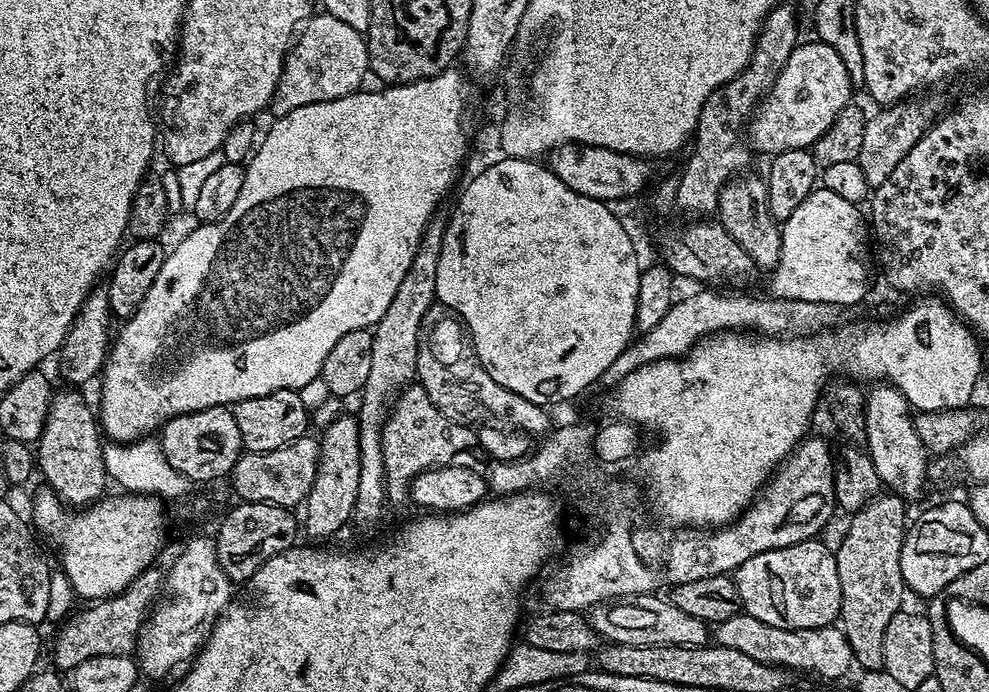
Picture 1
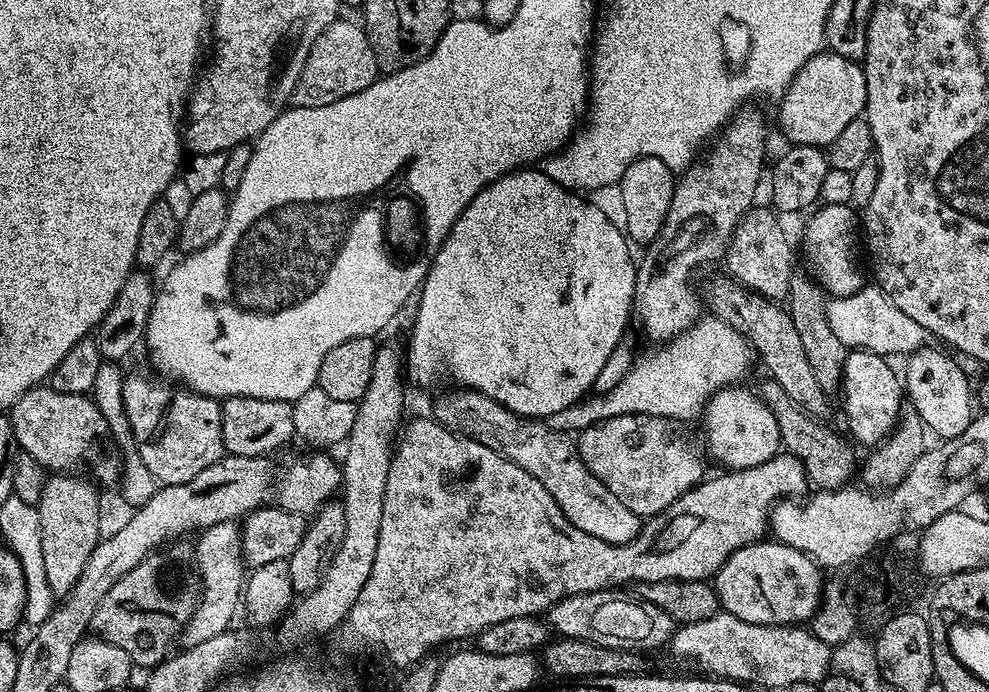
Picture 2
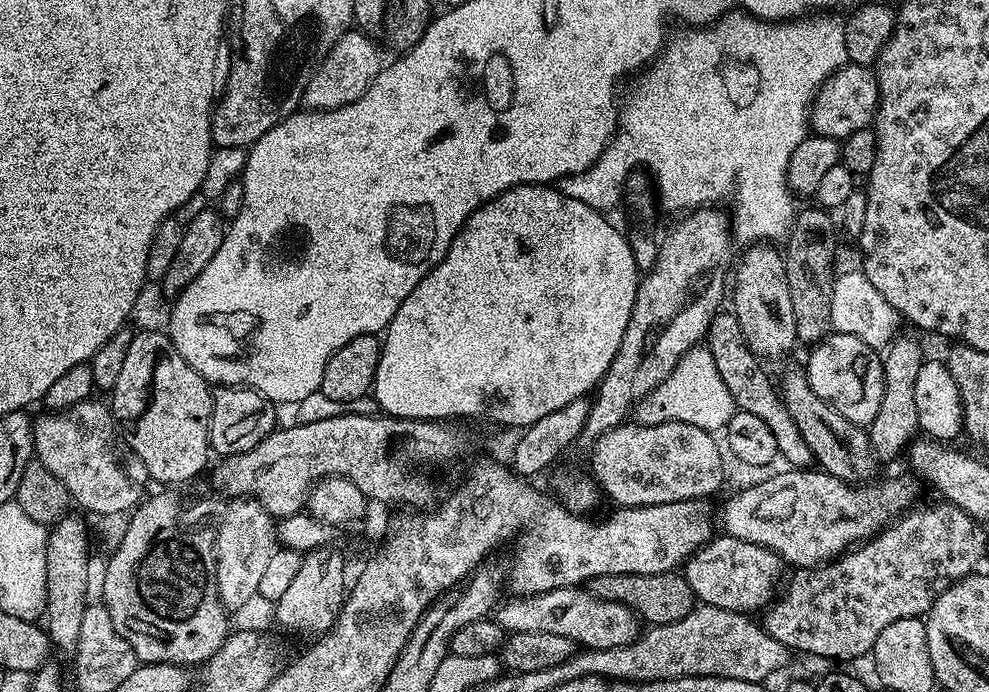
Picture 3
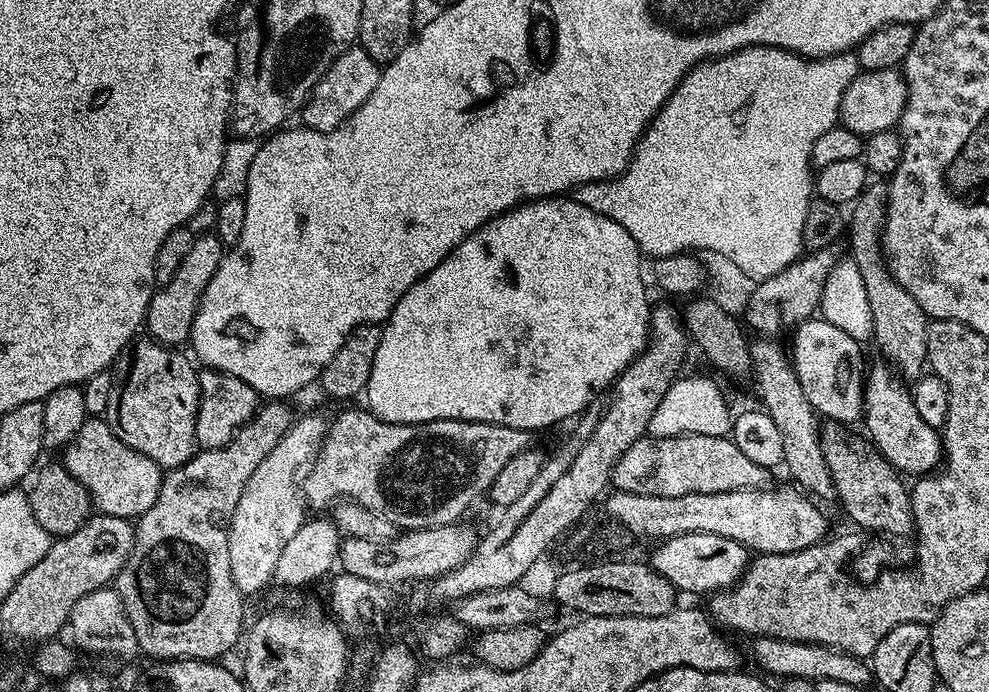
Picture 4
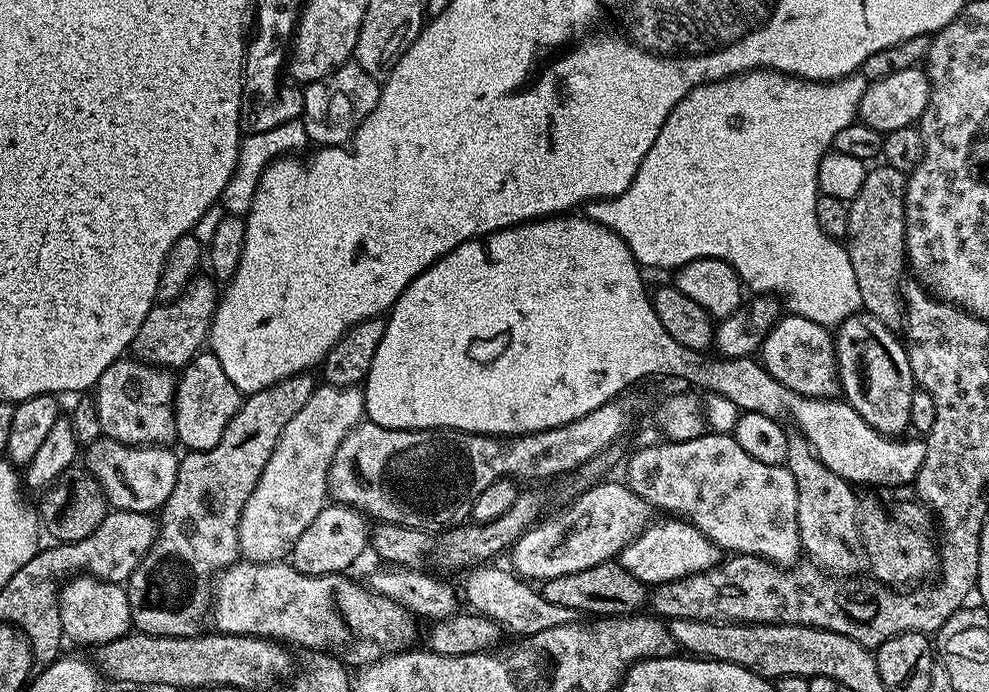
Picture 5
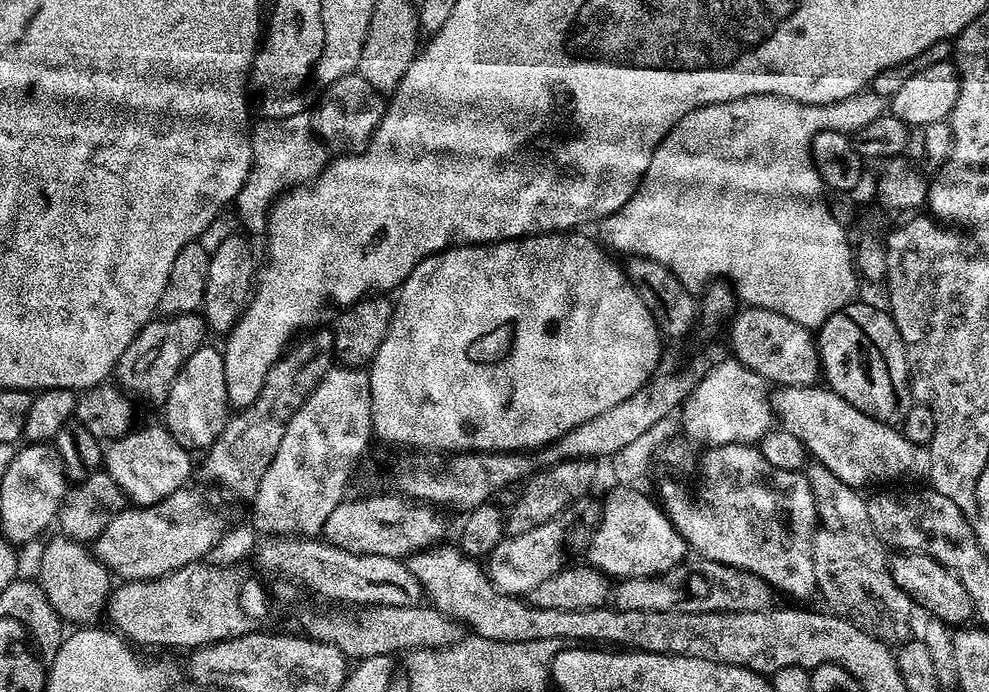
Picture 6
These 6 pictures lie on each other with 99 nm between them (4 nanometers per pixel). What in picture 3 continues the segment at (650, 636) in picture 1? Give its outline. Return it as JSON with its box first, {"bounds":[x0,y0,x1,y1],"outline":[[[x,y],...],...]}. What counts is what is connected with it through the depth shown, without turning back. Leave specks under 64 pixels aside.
{"bounds":[494,587,642,649],"outline":[[[587,587],[546,590],[533,596],[516,596],[495,609],[494,619],[505,633],[558,634],[570,638],[585,649],[613,648],[634,642],[642,631],[642,621],[635,612],[616,602],[606,602],[593,595]]]}

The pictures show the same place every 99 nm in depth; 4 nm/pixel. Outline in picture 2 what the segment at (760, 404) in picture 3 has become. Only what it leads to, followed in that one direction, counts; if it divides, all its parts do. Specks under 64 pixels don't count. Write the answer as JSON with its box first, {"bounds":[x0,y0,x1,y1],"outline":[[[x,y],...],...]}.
{"bounds":[758,378,858,490],"outline":[[[768,378],[765,381],[765,384],[758,388],[758,392],[767,402],[768,409],[776,416],[783,451],[789,456],[796,456],[802,462],[804,472],[807,473],[809,481],[817,489],[827,490],[851,485],[858,472],[858,456],[856,460],[855,452],[857,449],[847,439],[844,441],[834,429],[827,428],[824,422],[817,417],[803,412],[788,397],[786,390],[782,390],[782,386],[778,386],[776,380]]]}

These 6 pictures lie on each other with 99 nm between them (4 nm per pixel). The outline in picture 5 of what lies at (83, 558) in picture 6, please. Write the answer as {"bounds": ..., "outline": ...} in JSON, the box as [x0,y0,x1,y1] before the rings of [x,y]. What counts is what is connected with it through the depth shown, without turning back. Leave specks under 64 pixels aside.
{"bounds":[60,574,133,646],"outline":[[[77,574],[60,590],[60,621],[64,635],[69,641],[72,639],[76,644],[92,644],[91,646],[109,643],[128,634],[133,627],[132,607],[127,591],[121,585],[111,584],[109,580],[99,580],[91,574]]]}

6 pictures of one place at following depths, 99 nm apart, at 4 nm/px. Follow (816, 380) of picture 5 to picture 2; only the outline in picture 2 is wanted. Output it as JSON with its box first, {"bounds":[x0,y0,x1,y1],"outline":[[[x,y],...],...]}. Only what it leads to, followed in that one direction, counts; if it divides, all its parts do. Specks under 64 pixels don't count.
{"bounds":[842,350,906,445],"outline":[[[863,350],[849,351],[845,358],[842,381],[844,416],[848,419],[849,430],[852,431],[851,439],[857,445],[879,444],[892,433],[893,428],[896,427],[896,421],[900,419],[906,396],[902,391],[901,377],[888,364],[891,363],[885,357],[879,356],[877,352]]]}

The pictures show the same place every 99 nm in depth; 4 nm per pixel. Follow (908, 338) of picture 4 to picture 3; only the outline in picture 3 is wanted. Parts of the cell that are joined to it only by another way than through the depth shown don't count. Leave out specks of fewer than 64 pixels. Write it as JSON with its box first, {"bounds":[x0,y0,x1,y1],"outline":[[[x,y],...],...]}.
{"bounds":[866,335,926,461],"outline":[[[897,335],[882,356],[884,362],[884,394],[882,406],[866,431],[877,461],[892,460],[903,453],[920,432],[918,402],[914,402],[914,385],[918,383],[918,370],[922,370],[926,353],[912,336]]]}

